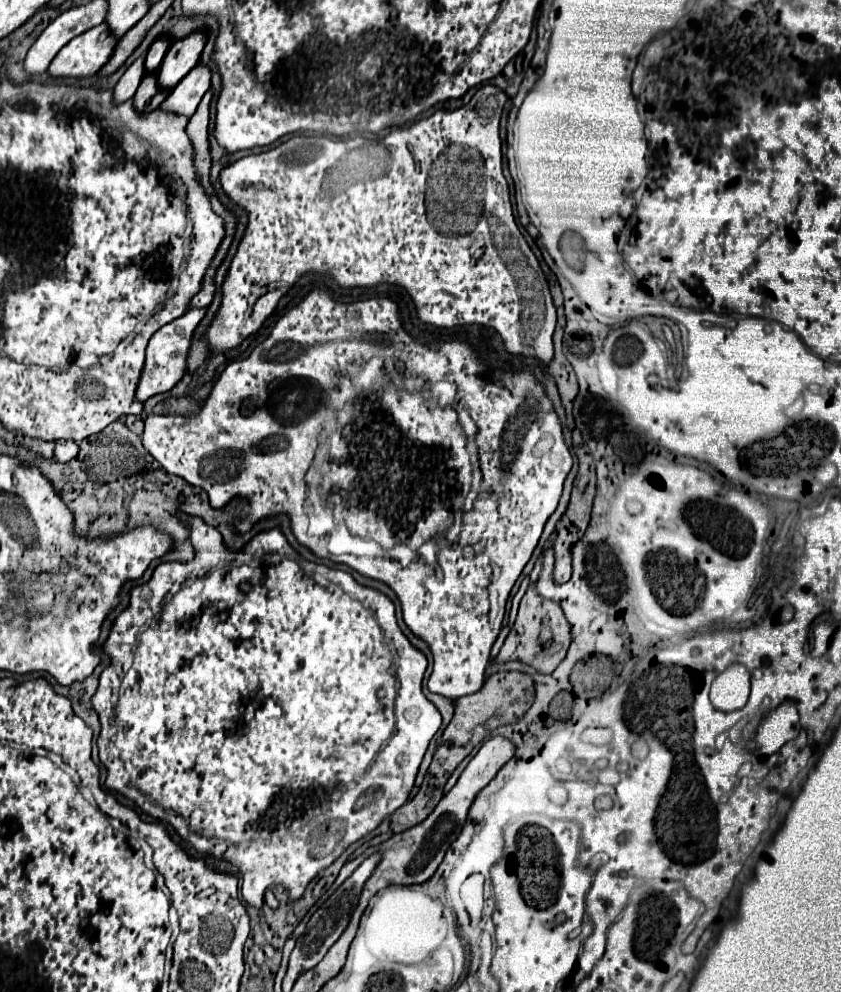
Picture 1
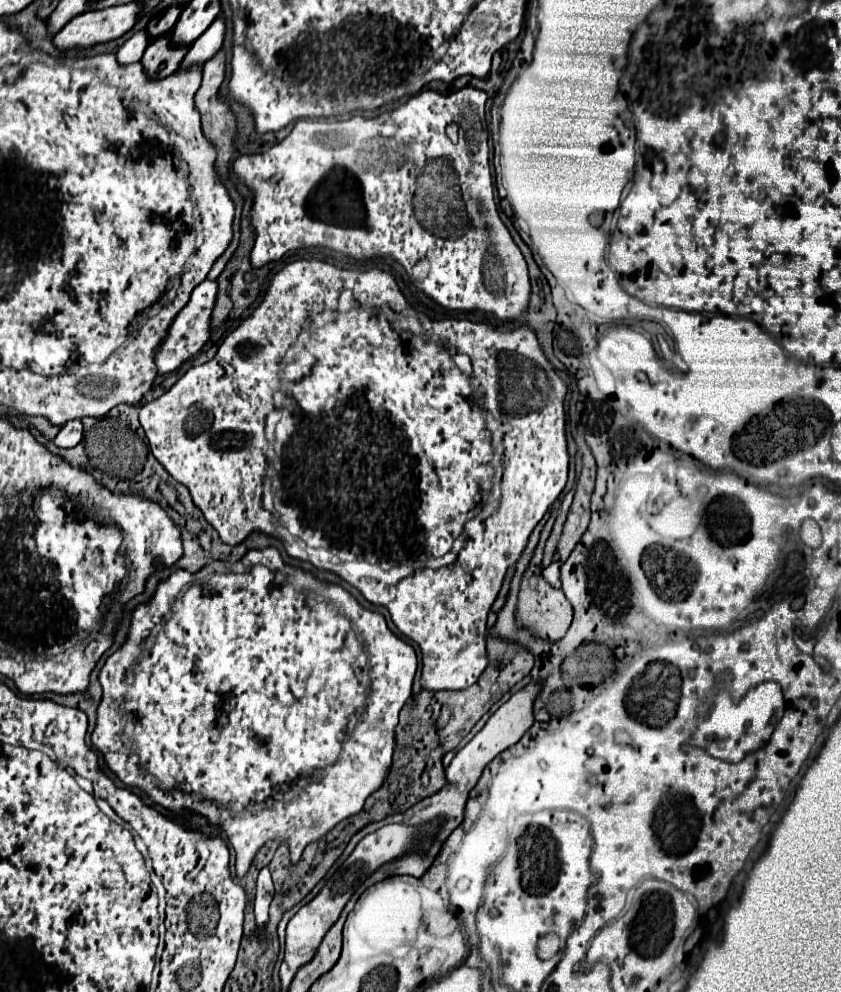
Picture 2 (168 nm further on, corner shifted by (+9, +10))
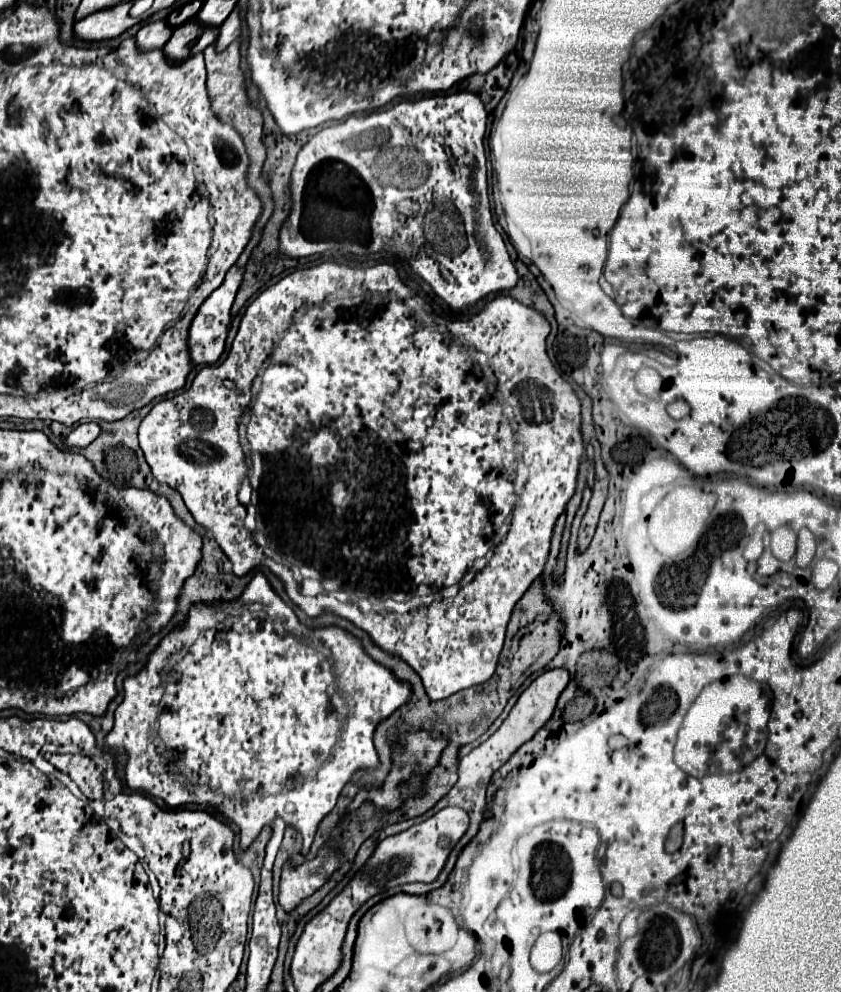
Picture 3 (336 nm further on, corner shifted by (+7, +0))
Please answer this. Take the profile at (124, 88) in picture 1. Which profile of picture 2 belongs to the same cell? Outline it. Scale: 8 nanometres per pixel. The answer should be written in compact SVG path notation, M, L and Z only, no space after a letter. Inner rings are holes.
M137 31L131 39L125 41L125 45L117 51L117 61L121 65L131 65L141 61L145 47L149 45L149 35L145 31Z

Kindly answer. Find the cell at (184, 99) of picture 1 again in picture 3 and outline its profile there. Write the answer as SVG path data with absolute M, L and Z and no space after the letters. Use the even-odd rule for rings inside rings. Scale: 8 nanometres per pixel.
M235 7L235 11L225 19L225 23L221 25L221 33L215 41L215 45L219 45L217 49L225 49L229 43L233 43L237 37L241 35L241 17L239 17L239 7Z

